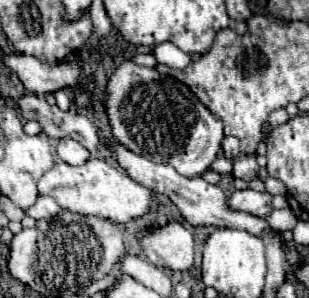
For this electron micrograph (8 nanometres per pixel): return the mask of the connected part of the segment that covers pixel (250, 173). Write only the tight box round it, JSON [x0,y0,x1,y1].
[232,155,258,181]

